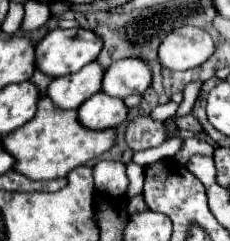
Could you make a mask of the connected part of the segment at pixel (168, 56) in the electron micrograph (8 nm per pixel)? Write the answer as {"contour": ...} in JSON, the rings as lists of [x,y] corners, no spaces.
{"contour":[[[180,26],[172,30],[158,48],[158,58],[164,68],[190,70],[214,54],[212,36],[196,26]]]}

